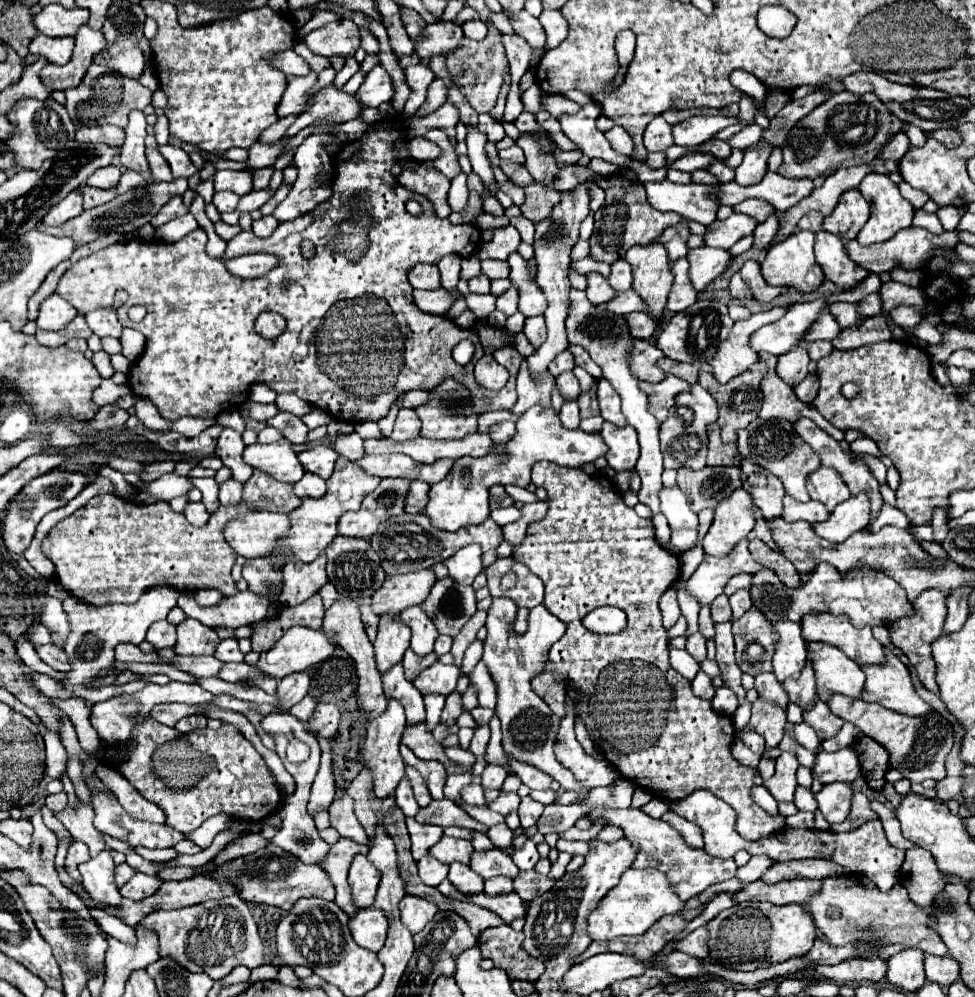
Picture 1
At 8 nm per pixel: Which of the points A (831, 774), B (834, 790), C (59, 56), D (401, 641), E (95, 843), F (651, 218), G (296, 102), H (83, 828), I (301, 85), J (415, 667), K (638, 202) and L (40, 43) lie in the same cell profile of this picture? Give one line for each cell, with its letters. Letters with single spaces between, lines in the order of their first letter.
A
B
C L
D
E H
F K
G I
J

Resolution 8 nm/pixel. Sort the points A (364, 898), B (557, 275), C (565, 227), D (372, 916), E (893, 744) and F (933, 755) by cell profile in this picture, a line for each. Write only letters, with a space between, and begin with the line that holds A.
A
B C
D
E F

